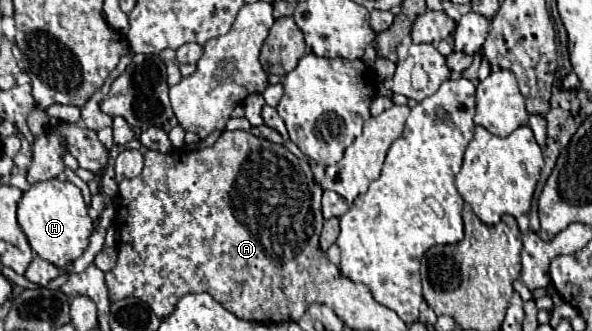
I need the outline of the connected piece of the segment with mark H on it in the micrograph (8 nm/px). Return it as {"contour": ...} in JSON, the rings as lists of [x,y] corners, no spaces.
{"contour":[[[53,178],[31,184],[29,190],[23,192],[23,198],[19,200],[17,220],[33,252],[59,268],[67,260],[75,260],[83,254],[83,250],[89,244],[89,236],[95,230],[87,214],[87,204],[81,196],[81,190],[65,178]]]}

